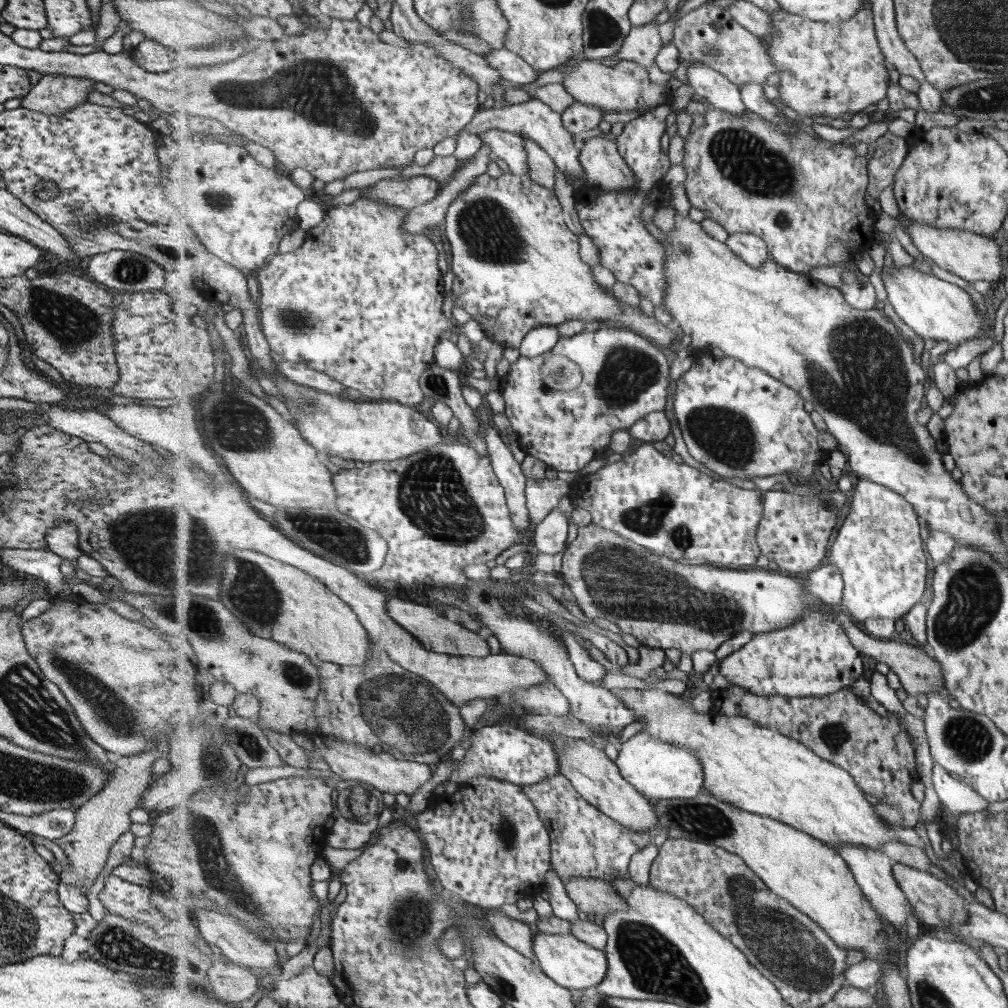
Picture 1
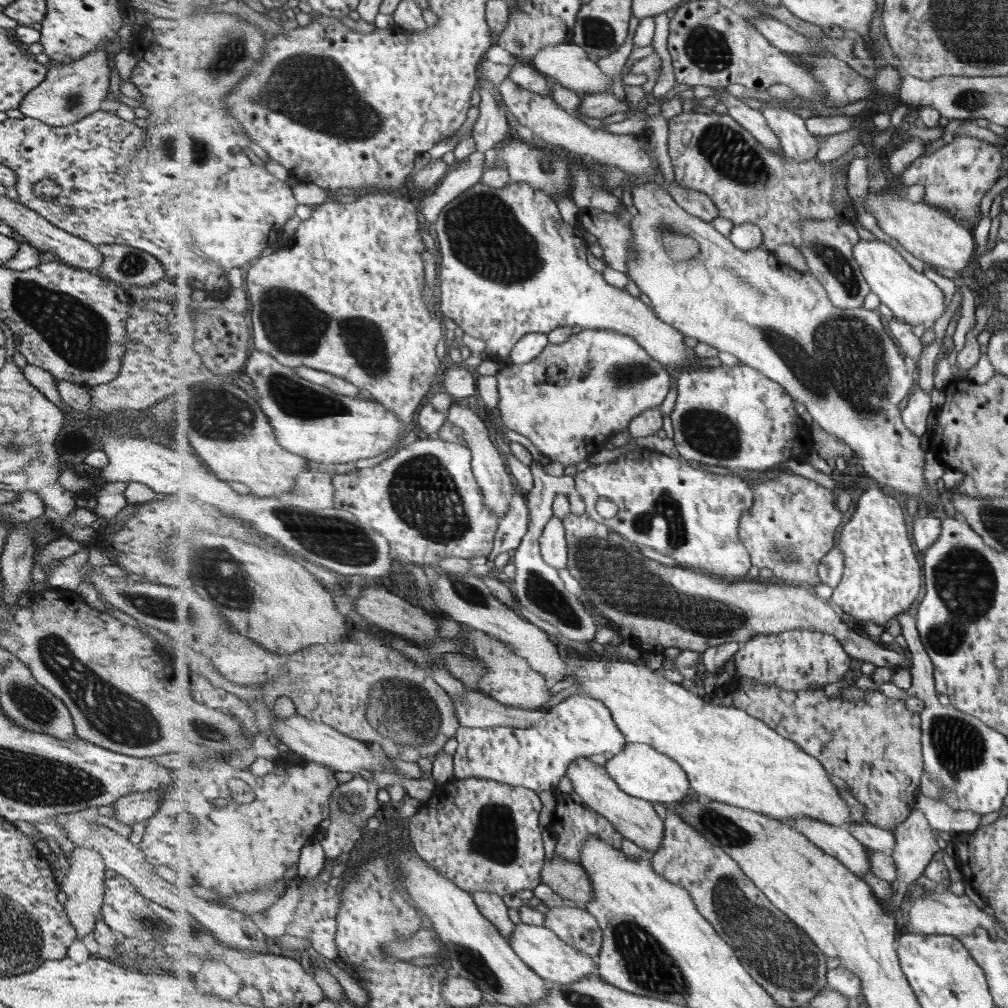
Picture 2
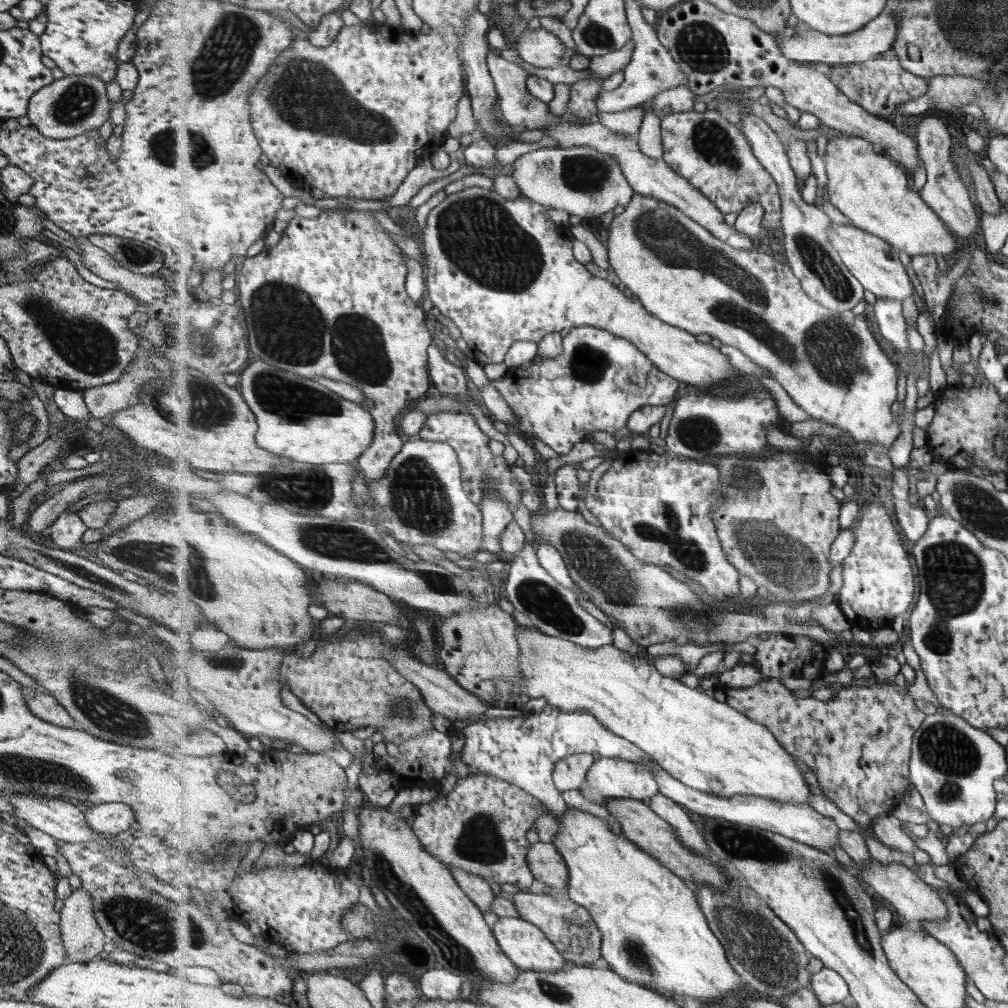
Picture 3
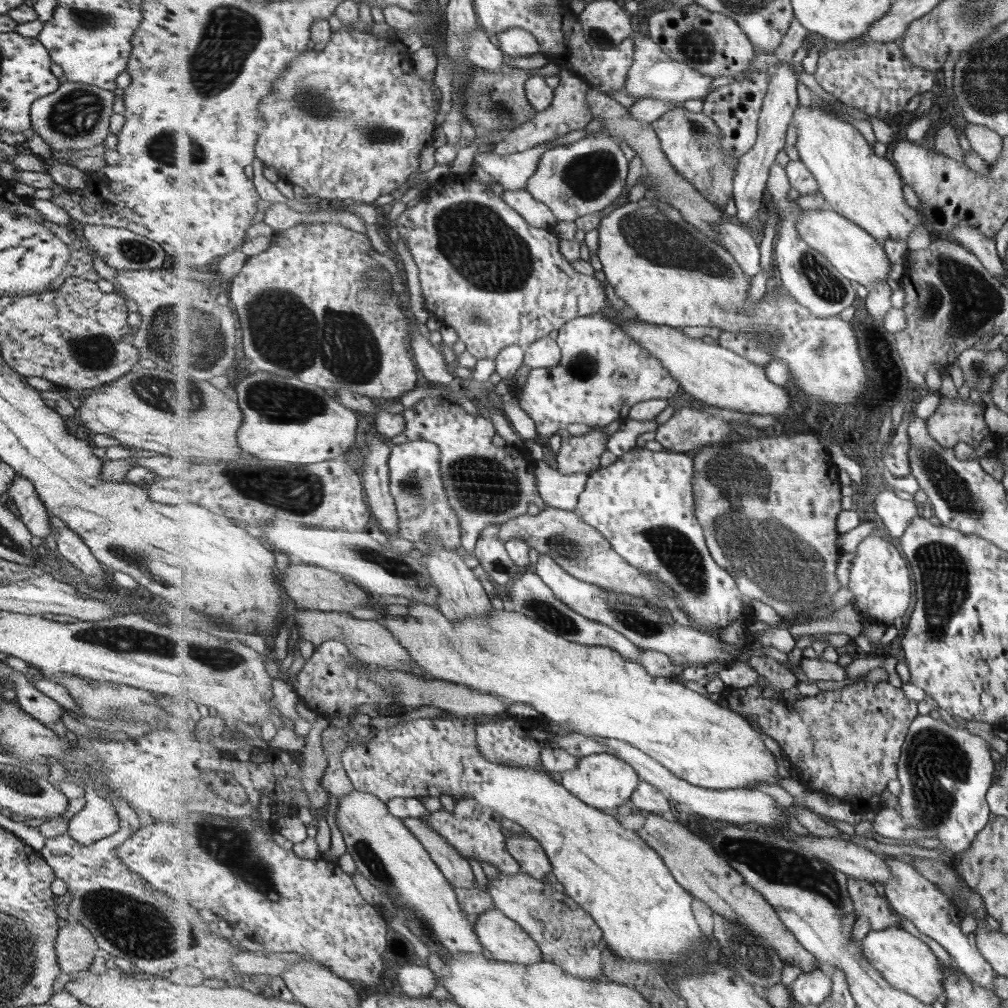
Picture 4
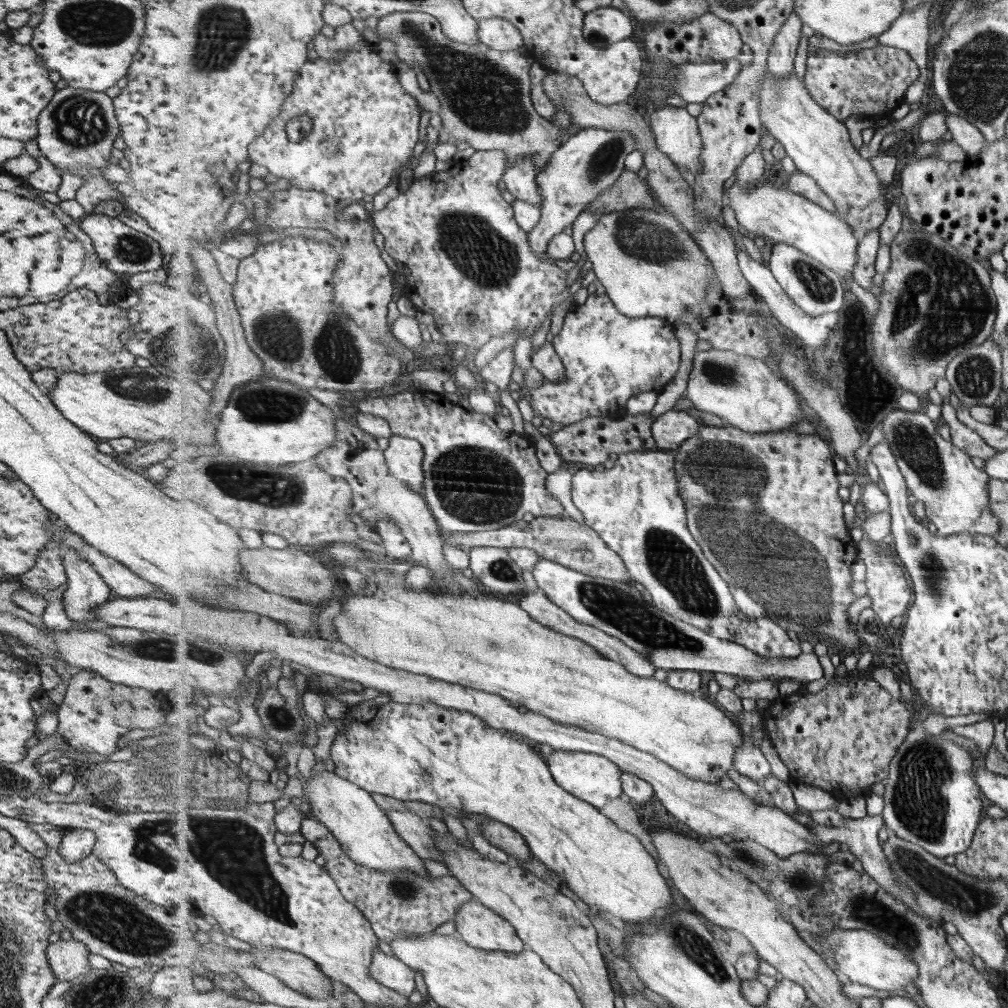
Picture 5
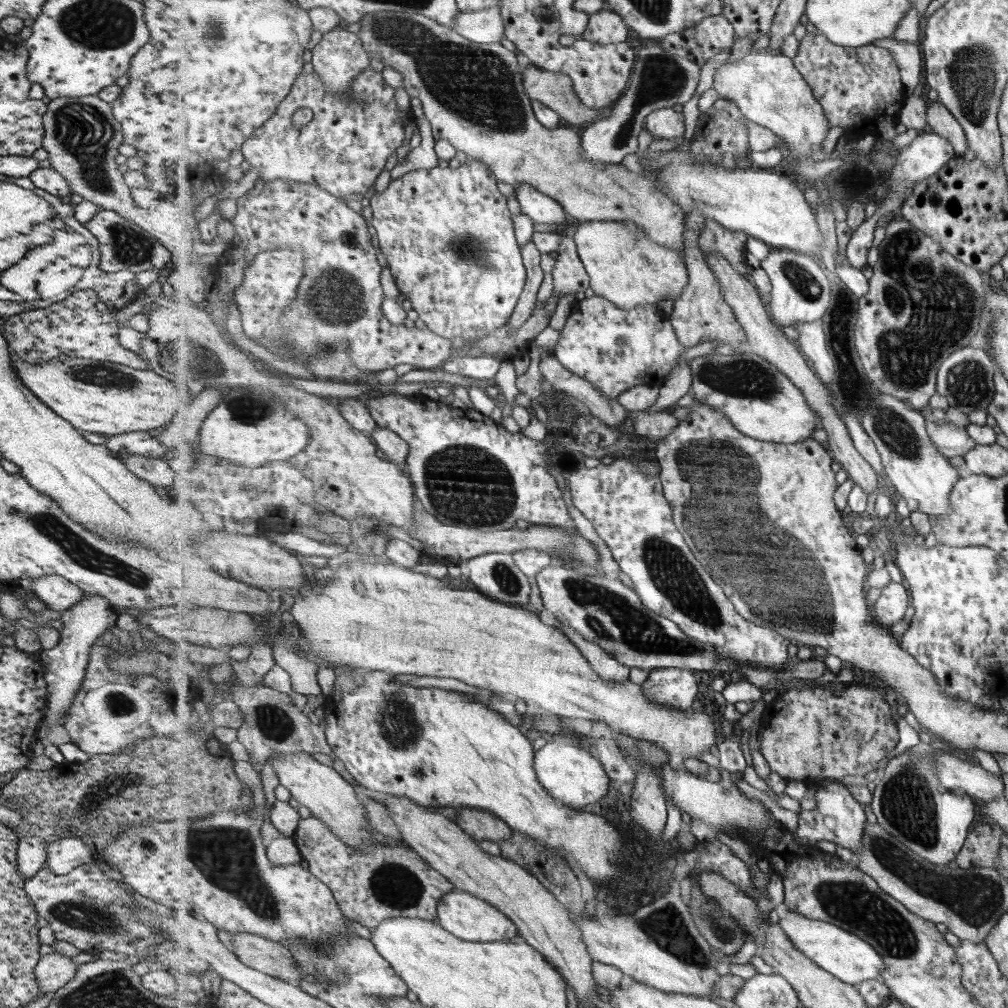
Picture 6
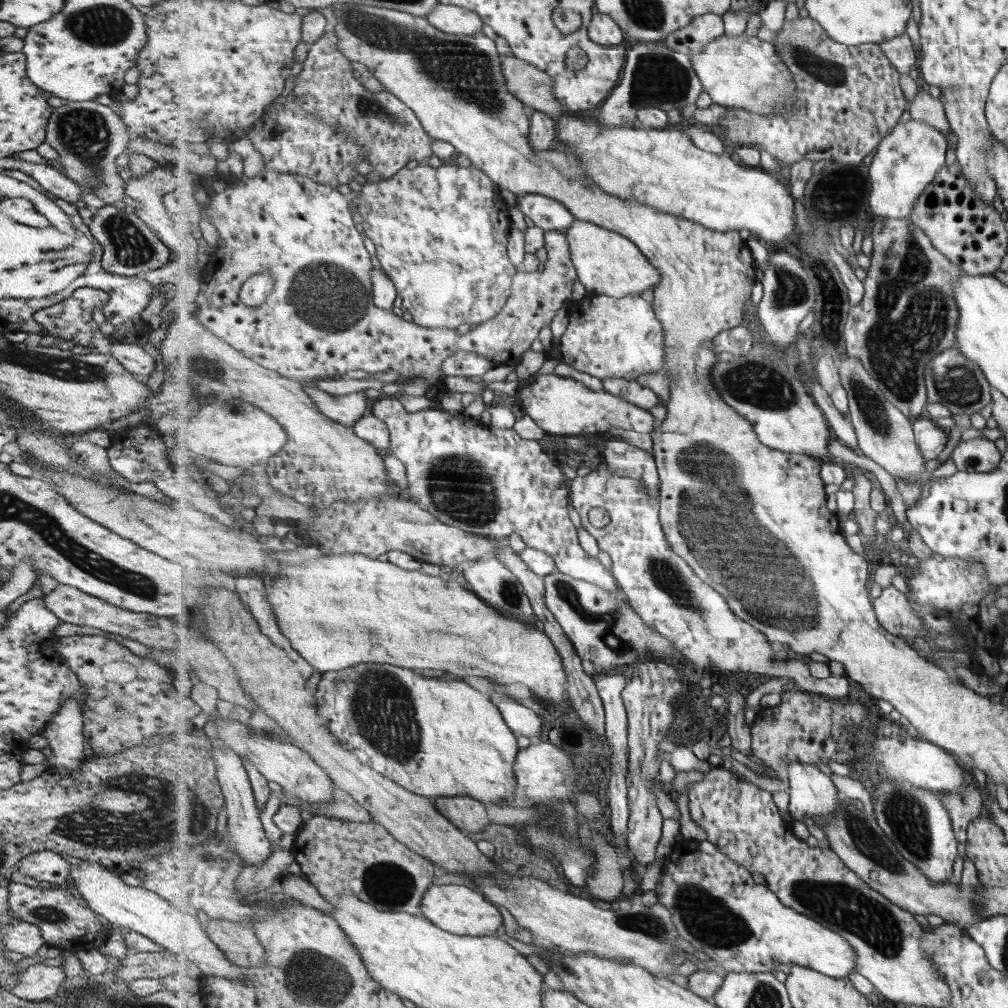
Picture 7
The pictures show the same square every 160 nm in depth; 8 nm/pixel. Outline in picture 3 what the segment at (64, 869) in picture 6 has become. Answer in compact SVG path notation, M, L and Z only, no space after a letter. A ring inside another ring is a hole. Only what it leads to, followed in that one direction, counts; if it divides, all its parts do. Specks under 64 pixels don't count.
M125 803L93 804L83 813L85 824L99 834L115 835L135 825L133 809Z

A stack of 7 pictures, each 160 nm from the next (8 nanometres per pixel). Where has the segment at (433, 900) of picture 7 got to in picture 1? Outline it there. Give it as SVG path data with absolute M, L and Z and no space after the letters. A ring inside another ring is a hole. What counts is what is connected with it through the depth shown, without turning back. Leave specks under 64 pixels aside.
M537 931L534 935L534 949L537 962L542 969L565 988L573 992L599 986L605 980L609 970L609 959L604 950L597 950L573 934L549 934Z

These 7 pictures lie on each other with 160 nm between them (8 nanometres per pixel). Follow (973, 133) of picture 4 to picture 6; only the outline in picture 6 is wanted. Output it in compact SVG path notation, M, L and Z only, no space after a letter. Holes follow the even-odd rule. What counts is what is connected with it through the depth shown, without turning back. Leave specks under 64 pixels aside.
M939 100L929 102L928 121L931 131L940 134L943 138L947 138L951 142L956 156L961 156L963 152L969 150L970 146L965 127Z

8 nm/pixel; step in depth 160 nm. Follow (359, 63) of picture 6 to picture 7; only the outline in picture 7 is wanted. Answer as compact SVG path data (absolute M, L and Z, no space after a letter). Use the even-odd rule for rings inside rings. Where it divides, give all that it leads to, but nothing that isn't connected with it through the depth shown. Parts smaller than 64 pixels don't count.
M328 29L323 37L310 46L304 68L298 75L293 92L296 101L311 115L342 128L358 145L366 146L369 164L376 173L390 179L395 173L416 160L423 164L433 156L433 138L424 129L420 118L397 95L389 92L373 93L355 78L355 68L339 46L337 33Z

